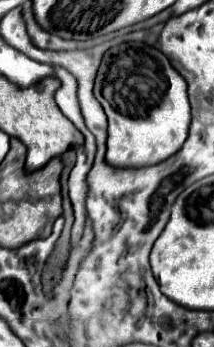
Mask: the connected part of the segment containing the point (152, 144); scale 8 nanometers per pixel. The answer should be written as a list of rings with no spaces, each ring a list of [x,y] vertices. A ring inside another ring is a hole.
[[[122,43],[106,51],[96,75],[94,95],[108,117],[106,161],[116,169],[158,165],[178,153],[188,137],[188,85],[162,51],[146,43]]]

